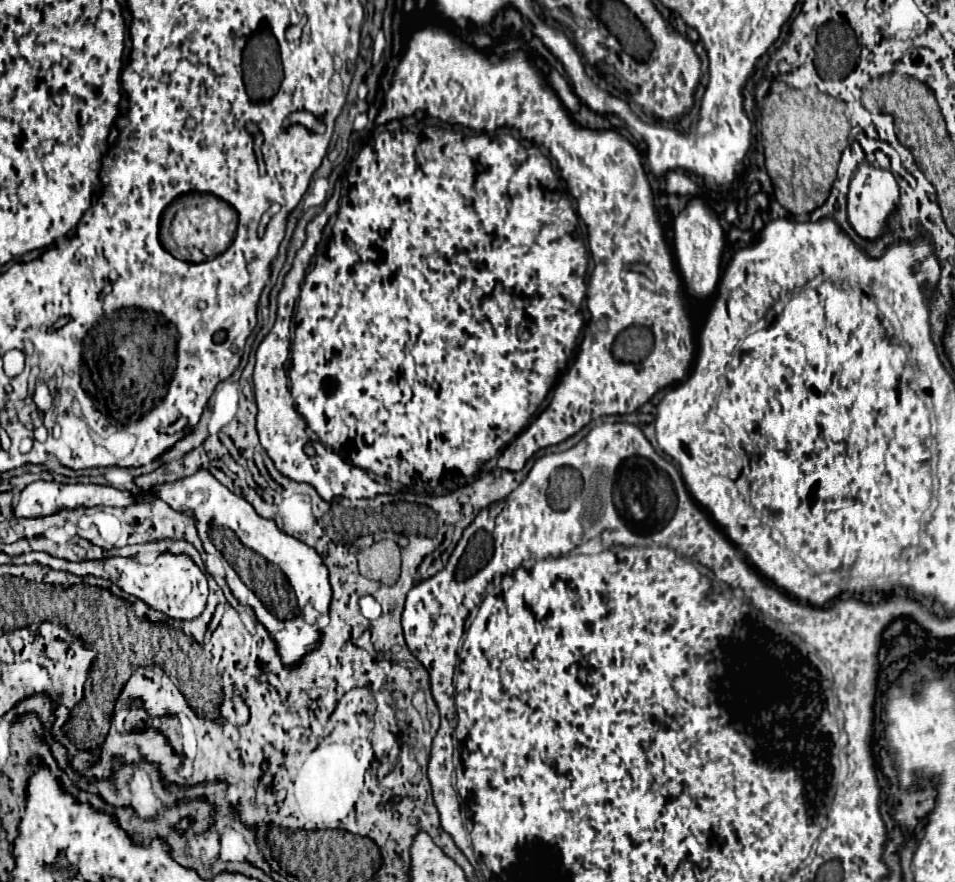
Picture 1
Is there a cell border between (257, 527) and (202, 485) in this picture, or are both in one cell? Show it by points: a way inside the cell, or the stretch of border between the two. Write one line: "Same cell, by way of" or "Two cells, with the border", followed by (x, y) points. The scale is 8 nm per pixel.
Same cell, by way of (230, 511), (215, 496), (205, 483)

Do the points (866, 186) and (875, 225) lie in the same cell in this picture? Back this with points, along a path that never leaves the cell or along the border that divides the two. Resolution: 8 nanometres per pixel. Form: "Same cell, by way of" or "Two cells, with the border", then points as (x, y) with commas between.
Same cell, by way of (868, 206)

